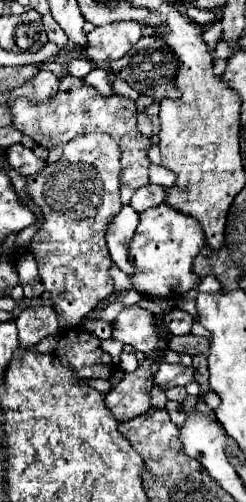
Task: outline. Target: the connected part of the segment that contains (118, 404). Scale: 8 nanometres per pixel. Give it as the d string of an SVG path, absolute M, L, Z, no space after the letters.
M147 356L143 362L139 362L133 374L125 374L125 378L105 396L107 406L111 408L113 416L119 422L131 420L151 408L151 400L149 400L149 392L153 386L151 366L155 362L157 358Z

